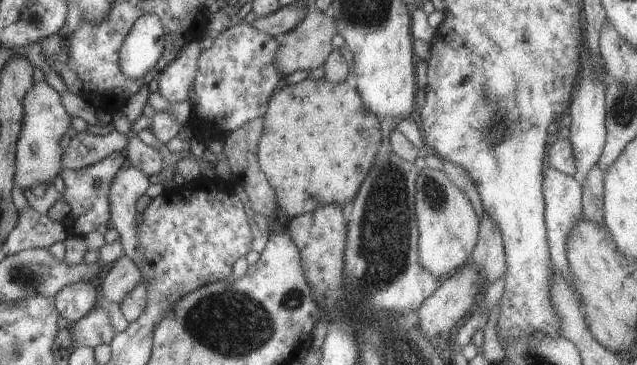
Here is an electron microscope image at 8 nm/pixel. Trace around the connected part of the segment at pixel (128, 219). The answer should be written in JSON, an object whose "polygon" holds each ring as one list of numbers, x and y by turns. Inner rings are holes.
{"polygon":[[132,164,116,173,108,191,110,219,120,235,117,249,129,256,137,265,141,256,138,251,136,203,149,189,151,181,148,177,143,170]]}

